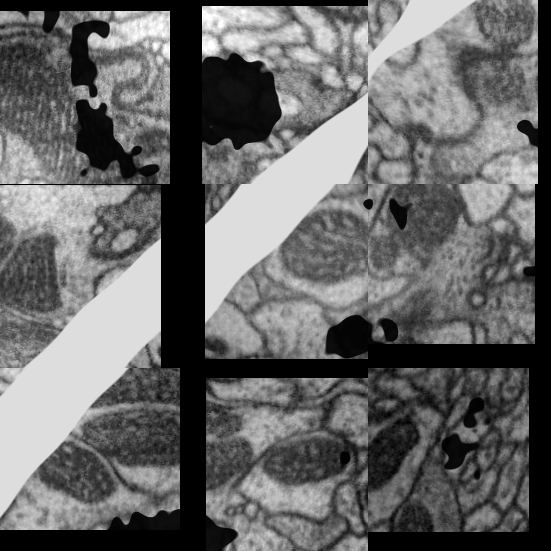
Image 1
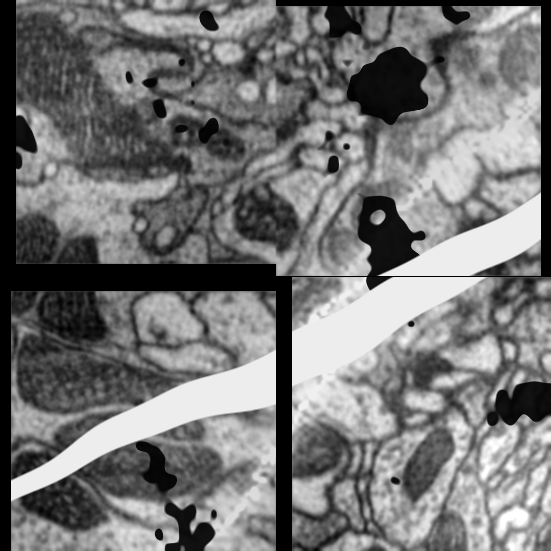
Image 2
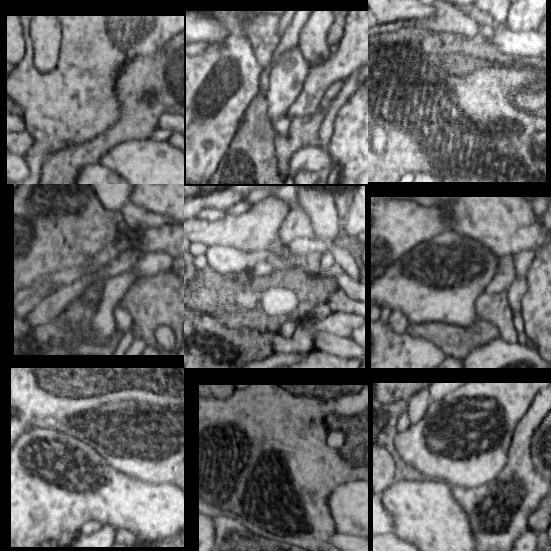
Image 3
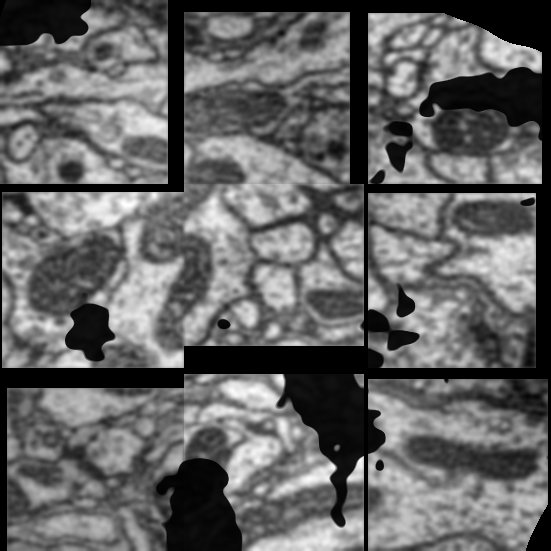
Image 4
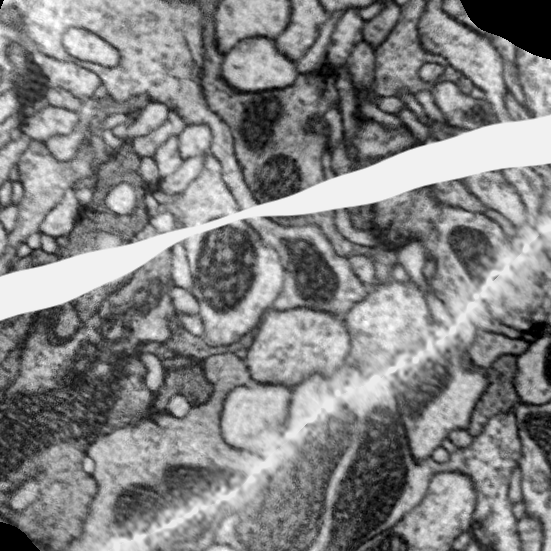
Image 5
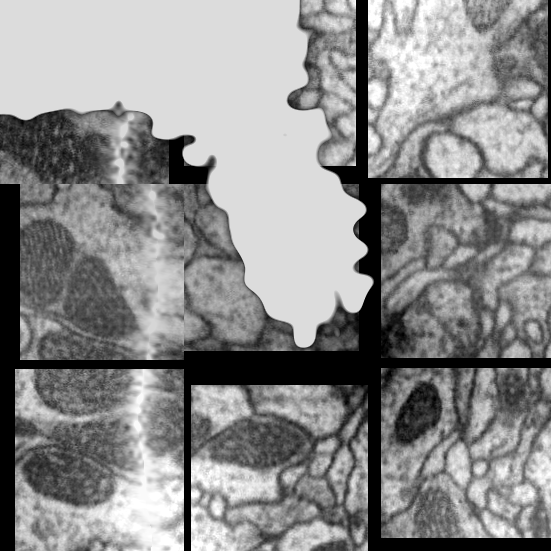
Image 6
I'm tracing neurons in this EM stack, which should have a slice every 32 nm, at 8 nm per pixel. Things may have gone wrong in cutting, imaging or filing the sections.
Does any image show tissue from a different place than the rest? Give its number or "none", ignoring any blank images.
4

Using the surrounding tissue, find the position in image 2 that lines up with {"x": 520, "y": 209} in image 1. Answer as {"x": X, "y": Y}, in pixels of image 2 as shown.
{"x": 496, "y": 191}

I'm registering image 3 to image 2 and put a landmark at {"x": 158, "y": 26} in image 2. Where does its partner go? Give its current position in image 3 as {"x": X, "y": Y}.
{"x": 519, "y": 45}

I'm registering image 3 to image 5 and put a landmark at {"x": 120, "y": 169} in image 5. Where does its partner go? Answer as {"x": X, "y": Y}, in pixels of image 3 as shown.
{"x": 305, "y": 287}

